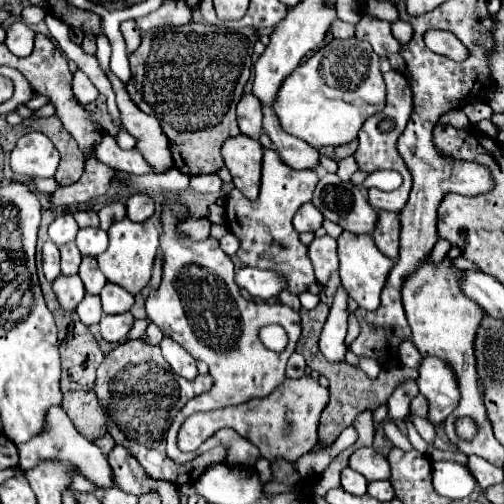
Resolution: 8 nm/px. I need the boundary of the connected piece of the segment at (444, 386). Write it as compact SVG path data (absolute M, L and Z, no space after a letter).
M423 357L417 383L429 401L429 421L433 425L443 423L459 405L459 383L455 371L439 357Z

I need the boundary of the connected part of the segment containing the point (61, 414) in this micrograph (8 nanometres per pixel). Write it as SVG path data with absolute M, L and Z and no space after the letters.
M53 407L53 411L49 411L47 421L45 421L45 433L39 437L33 437L27 443L19 445L19 466L23 470L29 470L33 467L33 463L37 463L37 459L69 459L69 463L81 463L81 475L91 479L99 489L105 487L113 487L113 473L109 471L109 463L107 457L101 453L101 449L87 441L83 435L79 435L73 427L73 423L69 423L67 413L61 407Z

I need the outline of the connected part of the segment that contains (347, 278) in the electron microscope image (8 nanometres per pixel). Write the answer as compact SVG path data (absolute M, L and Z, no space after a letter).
M343 231L339 237L339 275L341 275L341 285L347 291L349 297L353 297L359 307L363 309L377 309L381 303L381 291L385 287L387 275L393 269L393 261L377 249L373 243L371 235L355 235L351 231Z

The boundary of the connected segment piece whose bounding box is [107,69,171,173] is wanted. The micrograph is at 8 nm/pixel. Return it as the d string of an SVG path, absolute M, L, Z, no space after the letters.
M111 69L107 71L107 77L115 91L123 127L139 139L137 149L141 153L145 153L145 159L159 173L165 173L171 167L171 151L169 151L169 141L165 139L165 133L161 131L161 125L151 115L145 115L143 111L139 111L139 107L131 101L129 93L125 89L125 83L117 75L113 75Z

